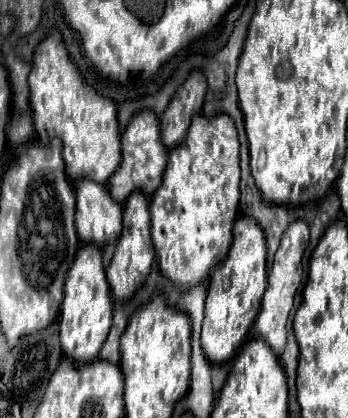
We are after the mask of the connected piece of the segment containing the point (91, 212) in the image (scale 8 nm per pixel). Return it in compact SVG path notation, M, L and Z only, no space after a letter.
M81 179L75 183L75 197L75 225L79 241L103 247L107 241L119 237L123 229L123 207L111 197L105 185Z

